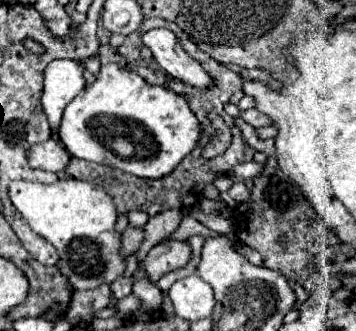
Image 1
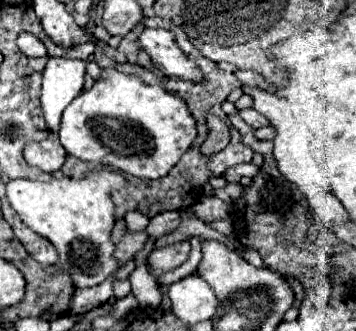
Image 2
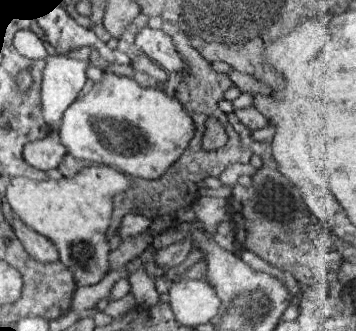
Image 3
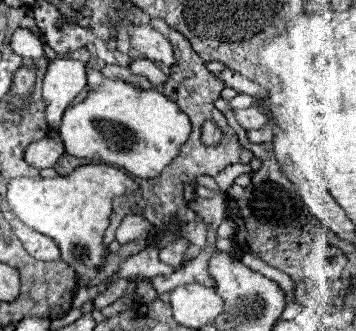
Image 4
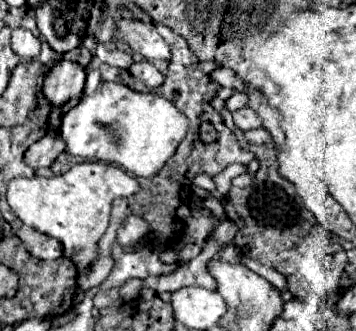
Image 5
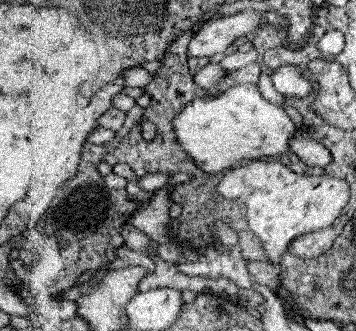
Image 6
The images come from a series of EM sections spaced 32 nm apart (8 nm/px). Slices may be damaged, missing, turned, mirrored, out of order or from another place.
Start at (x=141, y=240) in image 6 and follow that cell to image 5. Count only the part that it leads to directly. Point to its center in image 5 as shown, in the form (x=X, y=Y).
(x=227, y=230)

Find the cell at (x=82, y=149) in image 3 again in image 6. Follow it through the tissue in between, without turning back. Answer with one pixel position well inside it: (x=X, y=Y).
(x=215, y=133)

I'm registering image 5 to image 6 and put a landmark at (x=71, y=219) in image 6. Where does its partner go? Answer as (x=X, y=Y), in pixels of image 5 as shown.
(x=284, y=219)

